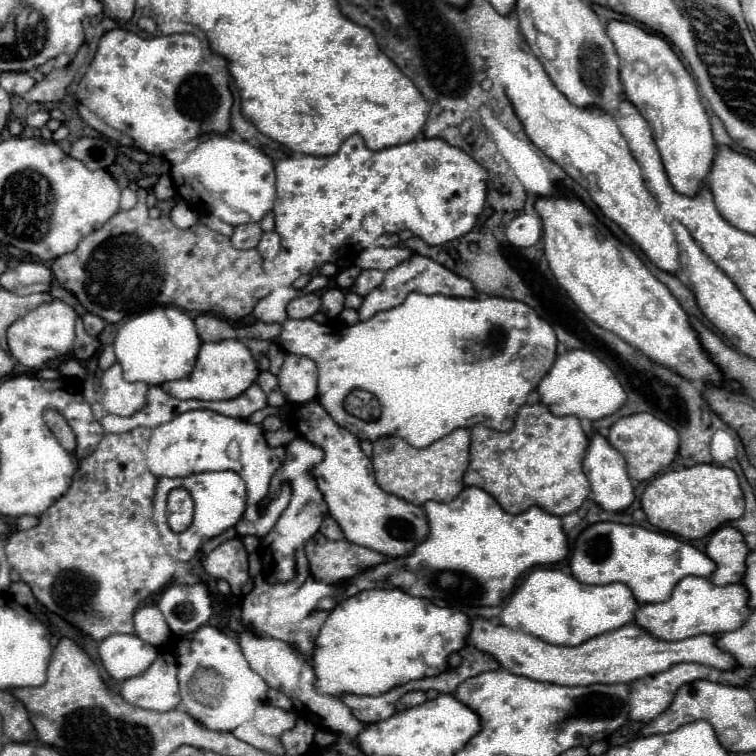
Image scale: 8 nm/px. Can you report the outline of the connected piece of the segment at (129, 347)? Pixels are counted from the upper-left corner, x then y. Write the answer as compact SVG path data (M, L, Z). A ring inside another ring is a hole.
M157 306L145 314L129 318L119 328L113 350L117 362L123 368L127 382L147 382L147 384L163 384L169 380L187 378L197 362L197 354L201 348L201 338L195 330L193 320L175 306Z

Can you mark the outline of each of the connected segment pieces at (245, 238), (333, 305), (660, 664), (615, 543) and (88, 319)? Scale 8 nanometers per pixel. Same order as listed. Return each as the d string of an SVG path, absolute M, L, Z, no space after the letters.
M243 224L243 226L235 228L235 232L231 236L231 244L235 248L249 250L249 248L257 246L257 242L261 240L261 234L263 234L263 230L259 228L259 224Z
M341 288L325 290L325 294L321 296L321 312L327 318L335 318L341 314L343 308L345 308L345 292Z
M475 618L473 630L469 634L469 644L477 650L493 654L497 662L519 676L527 676L539 682L553 682L561 686L591 686L591 684L617 684L625 682L631 684L639 678L669 670L673 664L681 662L697 662L703 666L711 666L717 670L735 670L739 664L729 654L717 646L717 638L711 634L699 634L677 642L667 642L651 636L645 628L637 626L635 622L625 624L613 632L599 634L581 646L553 646L535 638L531 634L509 630L505 626L497 626L489 620Z
M597 522L583 530L573 544L571 572L583 584L627 584L639 604L669 600L675 584L685 576L709 576L715 562L695 546L675 536L645 530L635 524Z
M85 314L83 322L85 322L87 334L99 334L105 328L105 320L99 318L99 316L95 316L95 314Z

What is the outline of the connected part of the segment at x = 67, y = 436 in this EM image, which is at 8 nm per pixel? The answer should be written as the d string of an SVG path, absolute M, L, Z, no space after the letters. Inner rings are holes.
M45 410L43 418L45 418L49 430L55 434L55 438L61 442L61 446L65 446L65 450L73 452L75 450L75 434L69 428L67 420L59 412L55 412L55 410Z

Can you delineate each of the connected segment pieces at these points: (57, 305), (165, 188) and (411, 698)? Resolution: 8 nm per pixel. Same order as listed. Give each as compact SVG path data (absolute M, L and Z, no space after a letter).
M61 300L41 304L37 310L31 310L23 318L19 318L13 326L9 326L7 344L11 356L27 368L37 368L49 360L65 356L75 340L75 320L77 320L75 310Z
M161 176L153 190L155 190L155 194L157 194L159 200L167 200L167 198L175 196L175 188L173 188L173 182L171 182L169 176Z
M407 692L399 702L397 702L397 710L407 710L413 706L419 706L425 702L425 694L423 692Z

